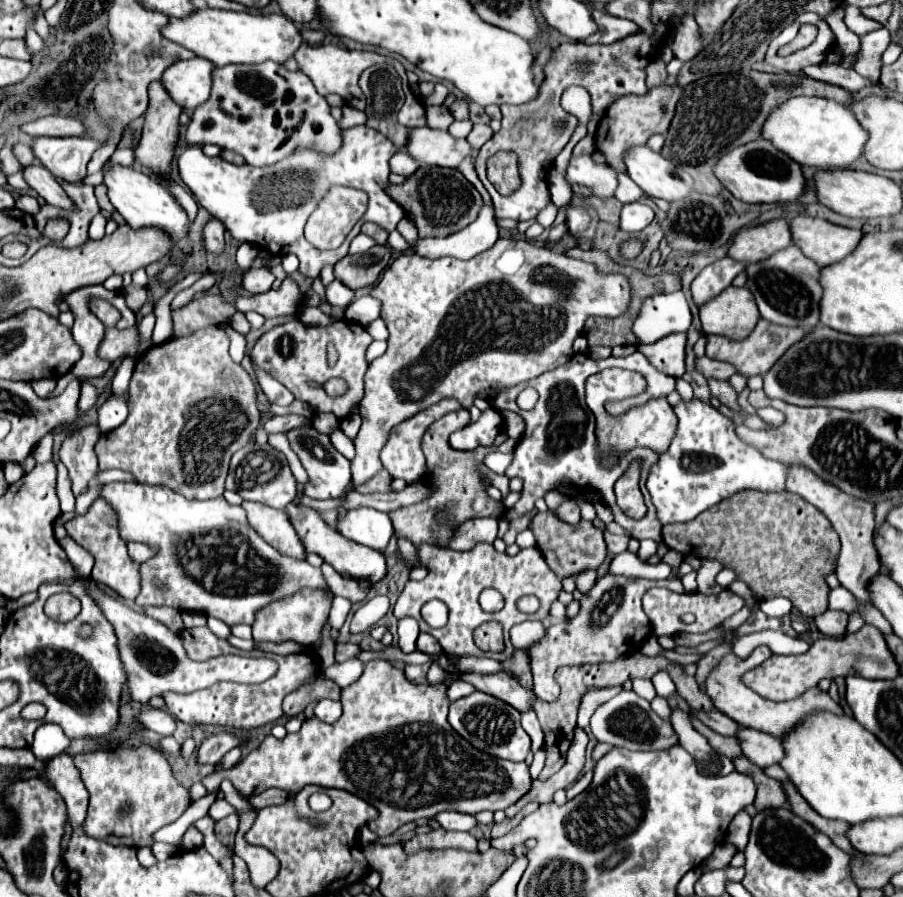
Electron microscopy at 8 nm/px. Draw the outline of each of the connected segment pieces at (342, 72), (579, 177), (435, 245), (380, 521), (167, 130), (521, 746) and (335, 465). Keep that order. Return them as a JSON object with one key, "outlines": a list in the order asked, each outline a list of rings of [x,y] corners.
{"outlines":[[[[306,44],[300,46],[300,50],[296,50],[294,60],[298,62],[300,72],[304,72],[316,86],[316,90],[326,96],[326,94],[340,94],[344,98],[346,104],[350,104],[352,108],[364,110],[364,94],[358,86],[358,78],[360,72],[366,68],[366,52],[356,52],[356,50],[346,50],[342,46],[336,44],[320,44],[320,46],[312,46]]],[[[578,156],[570,160],[568,166],[568,174],[566,180],[570,184],[582,184],[582,186],[590,186],[594,188],[598,198],[612,198],[614,190],[618,186],[616,182],[616,170],[606,168],[606,166],[598,166],[592,162],[592,156]]],[[[484,206],[480,210],[478,218],[460,232],[454,232],[444,238],[419,238],[414,244],[408,244],[402,238],[402,234],[398,230],[394,230],[394,232],[390,232],[388,246],[394,250],[400,250],[400,252],[412,250],[418,256],[424,256],[430,260],[444,258],[444,256],[470,260],[470,258],[478,256],[480,252],[492,248],[496,240],[498,240],[498,224],[494,220],[492,208]]],[[[366,506],[346,510],[346,514],[336,520],[336,530],[342,536],[380,552],[394,536],[394,528],[388,514]]],[[[152,82],[148,86],[148,94],[150,94],[150,104],[148,110],[144,114],[144,128],[142,128],[142,138],[134,150],[134,160],[140,166],[150,168],[158,178],[168,178],[170,174],[170,162],[174,156],[174,148],[178,144],[180,138],[180,124],[178,124],[178,116],[182,112],[182,108],[168,96],[164,94],[164,86],[160,82]]],[[[472,692],[470,696],[460,698],[458,706],[456,704],[450,706],[448,722],[472,746],[476,746],[478,750],[492,754],[496,758],[520,762],[530,752],[530,736],[524,732],[524,728],[520,724],[520,712],[516,708],[512,708],[510,704],[496,700],[490,694]]],[[[302,426],[296,430],[288,430],[286,438],[290,442],[290,448],[296,452],[296,456],[300,458],[306,474],[308,474],[308,482],[302,486],[302,494],[314,500],[330,500],[330,498],[340,498],[350,482],[352,482],[352,474],[350,474],[350,460],[346,460],[330,442],[330,438],[326,434],[320,434],[314,426]]]]}

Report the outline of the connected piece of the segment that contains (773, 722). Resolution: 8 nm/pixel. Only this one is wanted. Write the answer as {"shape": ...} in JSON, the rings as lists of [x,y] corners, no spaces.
{"shape":[[[758,646],[748,658],[738,658],[736,654],[726,654],[714,668],[712,672],[708,674],[706,678],[706,688],[704,692],[710,696],[712,704],[716,710],[720,710],[722,714],[726,714],[728,718],[732,718],[734,722],[740,722],[740,726],[746,726],[746,728],[754,728],[754,730],[762,730],[762,732],[768,732],[776,738],[784,736],[788,730],[792,730],[798,722],[802,722],[806,718],[808,712],[812,710],[828,710],[828,712],[834,712],[834,714],[842,714],[842,708],[828,696],[828,692],[820,690],[818,686],[814,686],[812,690],[806,690],[804,694],[800,694],[800,698],[794,698],[794,700],[784,700],[784,702],[772,702],[772,700],[766,700],[762,696],[758,696],[754,690],[746,688],[742,682],[740,682],[740,676],[754,668],[756,662],[764,662],[766,658],[770,656],[770,648],[768,646]]]}

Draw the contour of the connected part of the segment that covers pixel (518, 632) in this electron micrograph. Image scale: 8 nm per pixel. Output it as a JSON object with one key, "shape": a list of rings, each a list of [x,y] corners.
{"shape":[[[526,620],[522,624],[516,624],[510,630],[510,638],[516,648],[528,648],[536,640],[540,640],[542,636],[544,636],[544,626],[538,620]]]}

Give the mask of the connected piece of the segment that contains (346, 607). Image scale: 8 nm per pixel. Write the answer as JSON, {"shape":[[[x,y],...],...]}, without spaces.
{"shape":[[[336,596],[336,598],[334,598],[332,612],[330,612],[330,626],[332,626],[332,628],[336,628],[336,630],[342,628],[344,620],[346,620],[346,616],[348,616],[348,612],[350,612],[350,606],[352,606],[352,604],[350,604],[346,598],[342,598],[342,596]]]}

